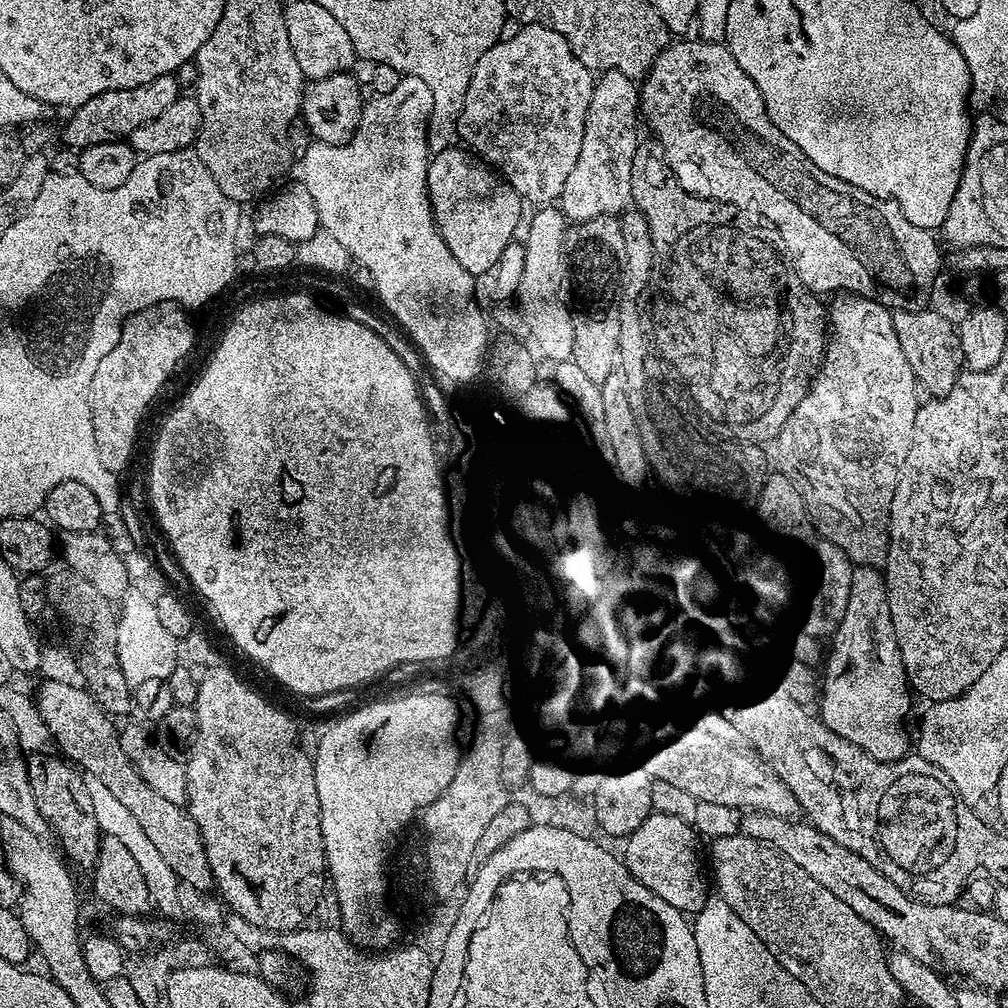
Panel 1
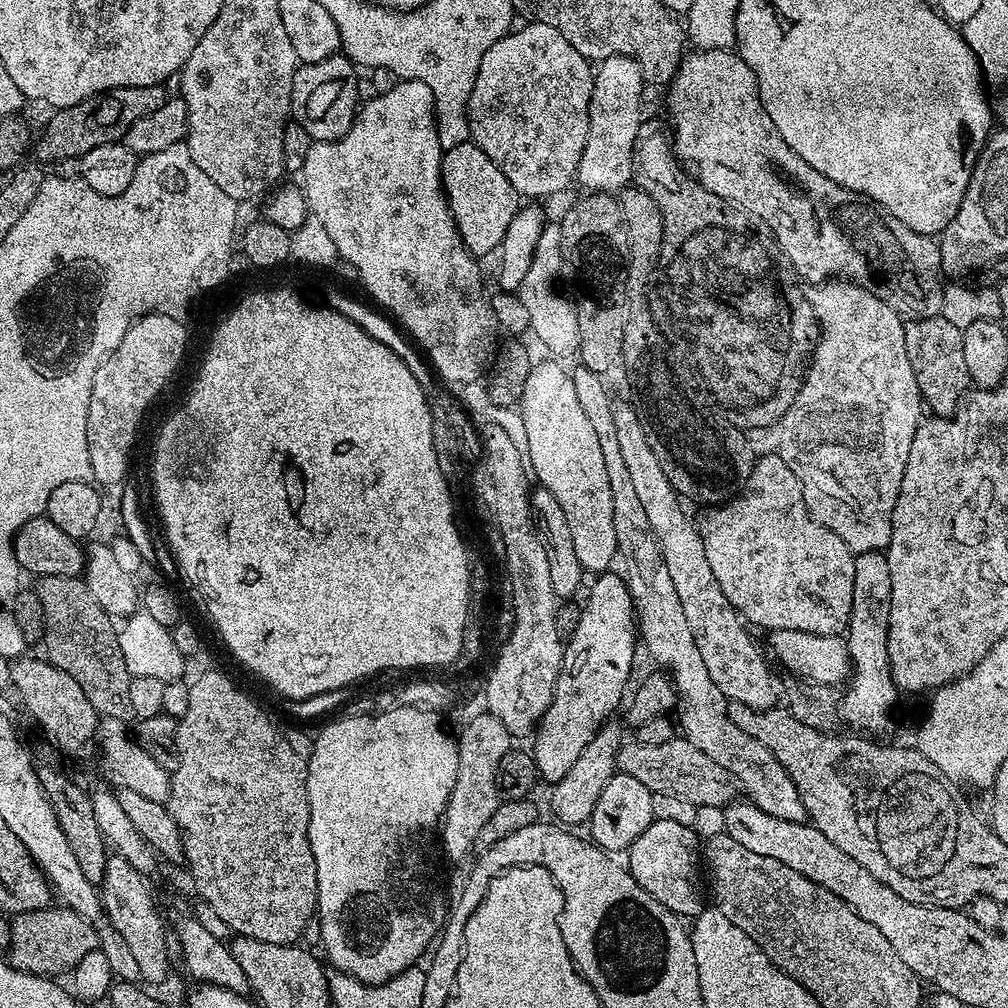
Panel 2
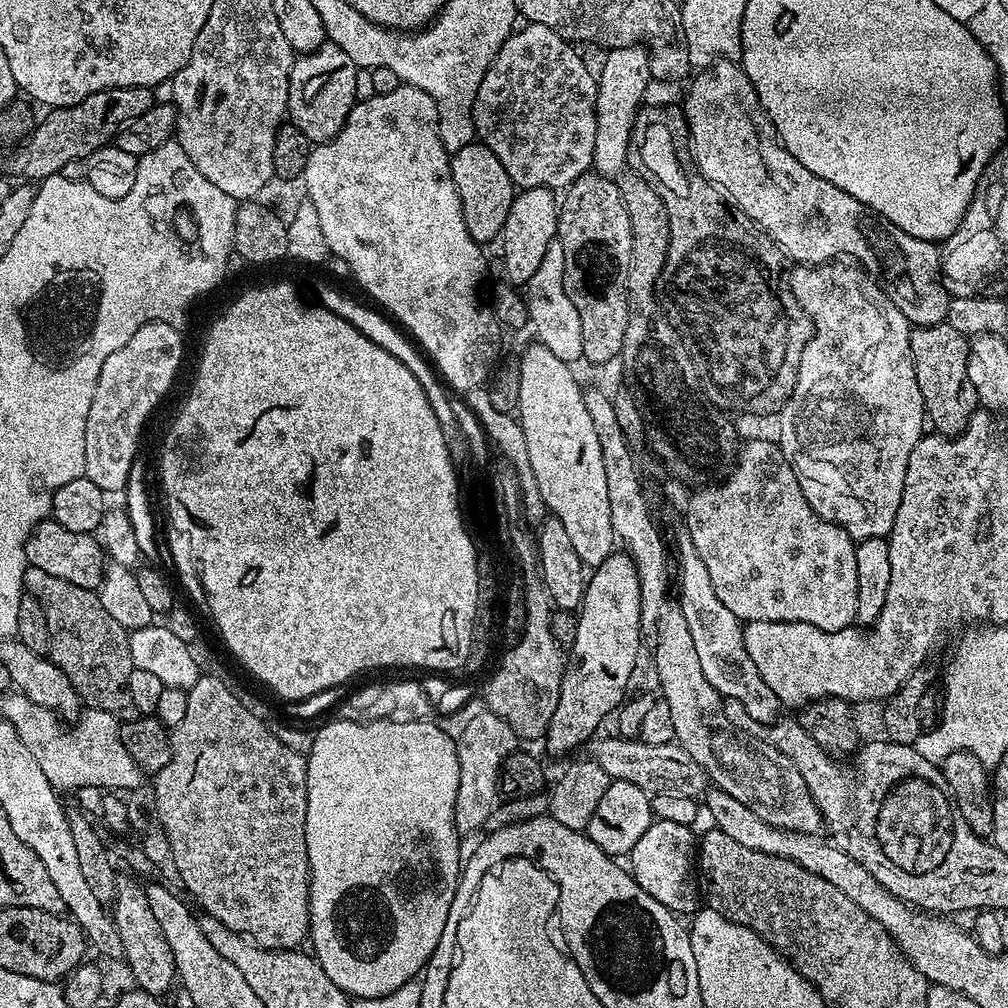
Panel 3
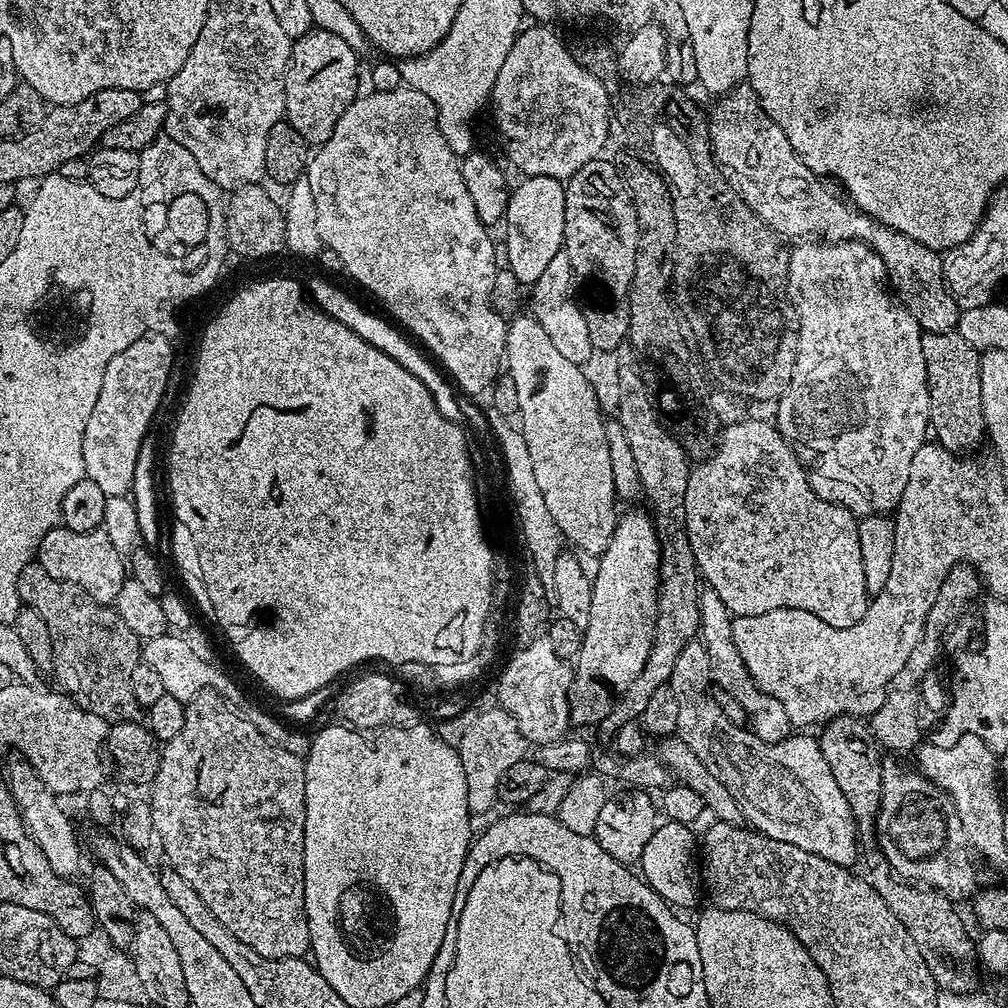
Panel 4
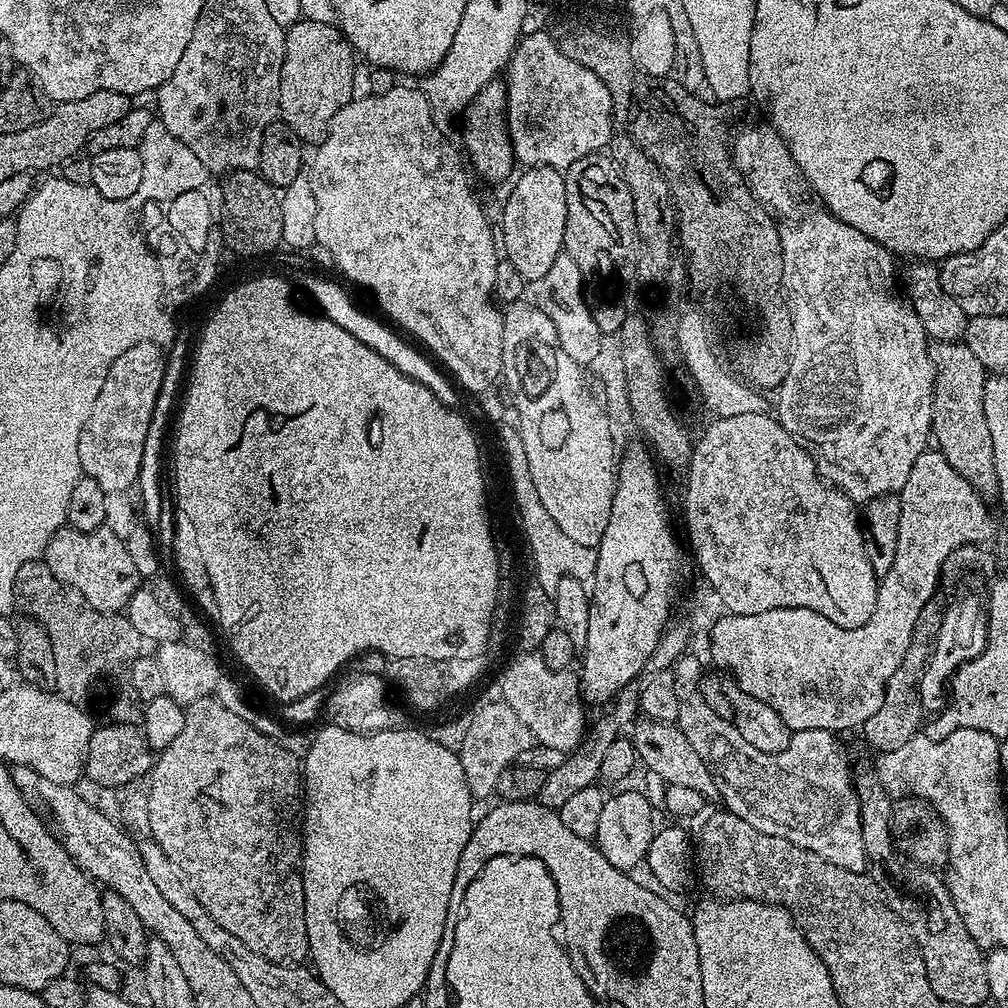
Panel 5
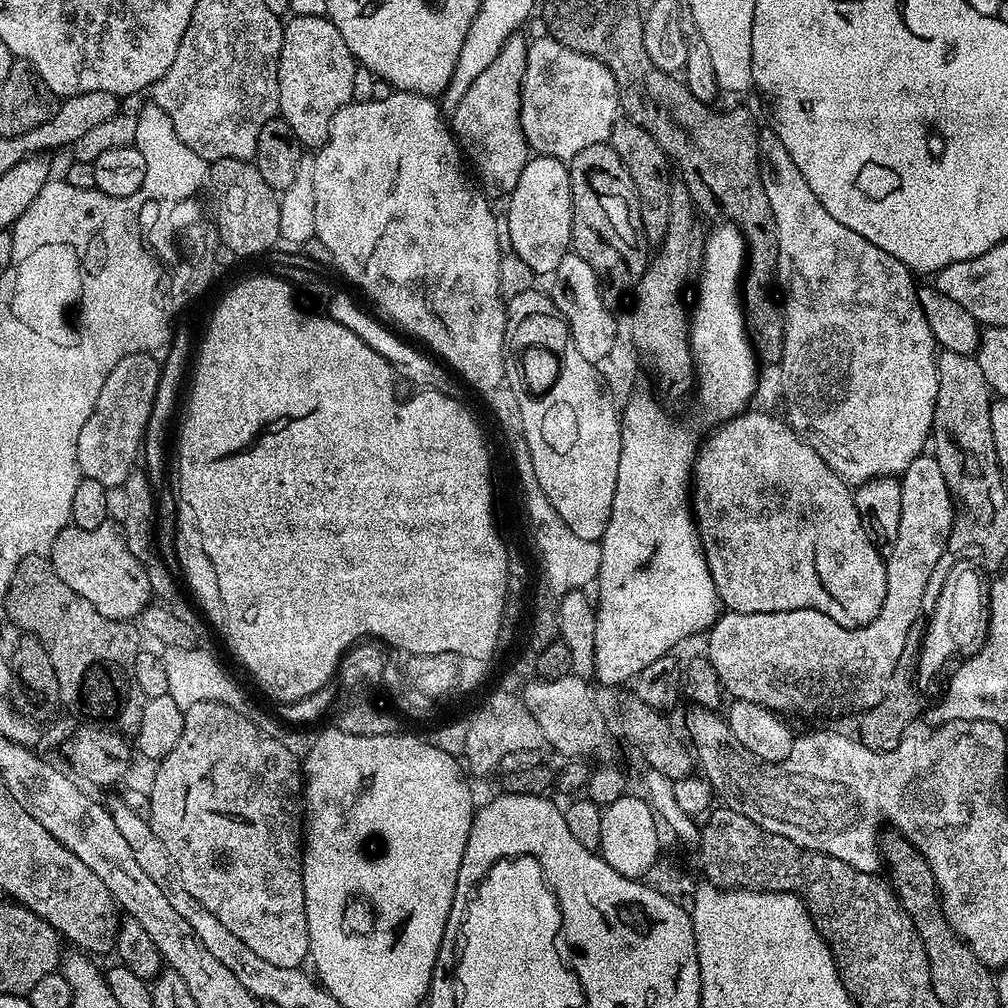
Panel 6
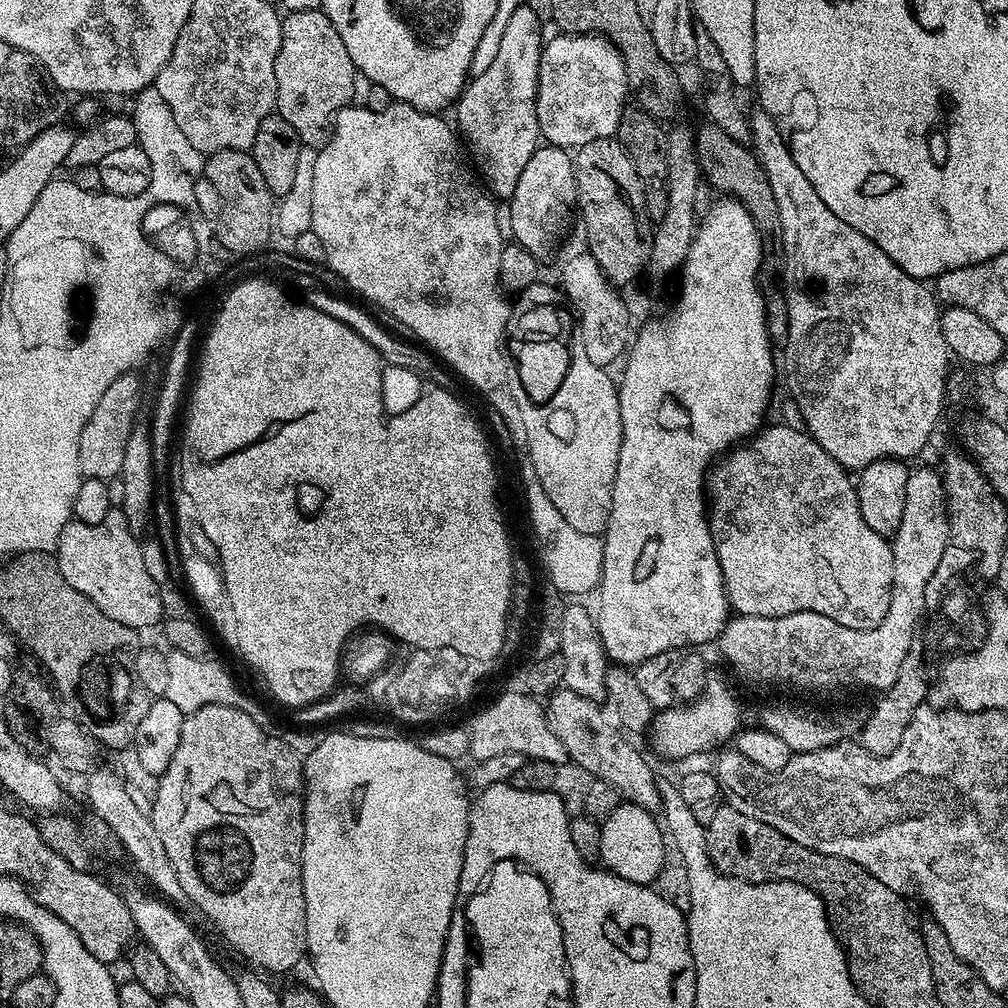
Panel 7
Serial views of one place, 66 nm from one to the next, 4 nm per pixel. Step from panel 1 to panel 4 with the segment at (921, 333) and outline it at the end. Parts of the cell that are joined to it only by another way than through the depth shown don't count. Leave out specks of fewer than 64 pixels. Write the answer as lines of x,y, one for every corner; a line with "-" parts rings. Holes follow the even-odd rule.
924,332
922,358
926,360
926,378
930,394
930,432
935,443
957,454
968,454
986,436
982,414
981,353
966,338
951,332

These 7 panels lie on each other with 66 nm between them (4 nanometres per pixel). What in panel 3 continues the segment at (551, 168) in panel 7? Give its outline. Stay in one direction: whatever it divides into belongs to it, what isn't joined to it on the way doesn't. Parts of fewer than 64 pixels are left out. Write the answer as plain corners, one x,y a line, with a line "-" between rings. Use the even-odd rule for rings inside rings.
532,187
519,191
512,200
510,214
507,215
500,235
500,243
502,242
507,274
505,277
514,286
527,285
542,264
550,242
556,237
559,205
557,197
554,196
555,193
549,188

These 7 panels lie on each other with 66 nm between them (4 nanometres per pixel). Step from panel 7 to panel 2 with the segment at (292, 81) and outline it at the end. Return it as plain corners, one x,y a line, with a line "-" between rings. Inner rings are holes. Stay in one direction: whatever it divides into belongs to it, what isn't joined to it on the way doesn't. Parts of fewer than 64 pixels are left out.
343,54
313,64
301,63
292,83
291,115
295,123
300,124
302,130
312,136
313,141
341,140
350,130
358,111
357,79
357,65

